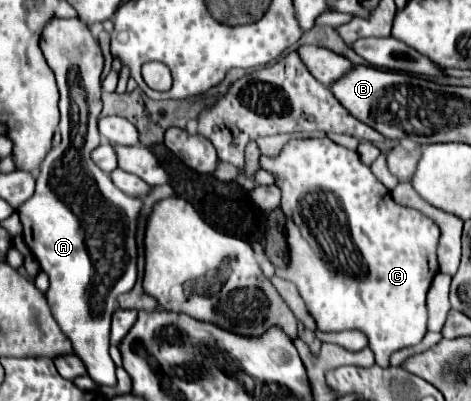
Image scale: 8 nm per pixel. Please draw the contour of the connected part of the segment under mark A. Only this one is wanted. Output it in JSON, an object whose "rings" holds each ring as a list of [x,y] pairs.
{"rings":[[[54,19],[46,25],[42,35],[42,53],[56,75],[56,83],[60,89],[60,133],[62,143],[52,147],[46,155],[40,173],[36,177],[34,195],[18,207],[20,221],[24,225],[24,241],[30,247],[32,255],[38,259],[42,271],[50,277],[50,289],[46,291],[46,299],[50,311],[72,341],[74,353],[86,365],[88,375],[100,385],[116,385],[116,367],[110,359],[110,319],[118,309],[116,297],[130,291],[136,283],[136,219],[140,211],[140,201],[136,197],[124,195],[90,159],[90,151],[98,147],[98,117],[102,111],[100,99],[100,75],[104,69],[104,57],[98,41],[90,33],[88,25],[80,19]]]}

